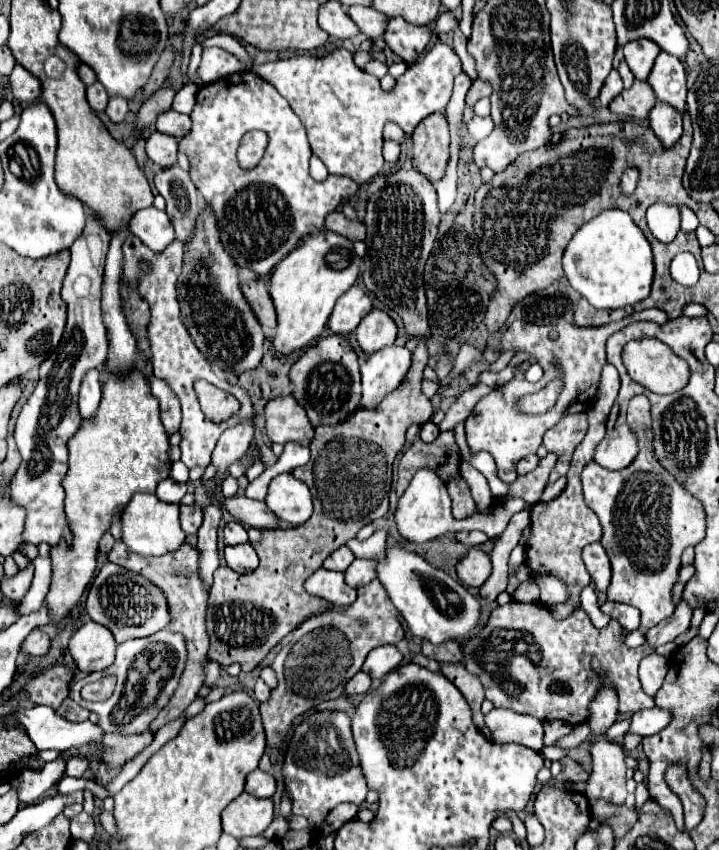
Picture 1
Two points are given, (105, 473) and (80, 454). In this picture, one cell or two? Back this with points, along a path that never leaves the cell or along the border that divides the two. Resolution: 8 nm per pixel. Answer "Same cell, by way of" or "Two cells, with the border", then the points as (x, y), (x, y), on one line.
Same cell, by way of (90, 470)

